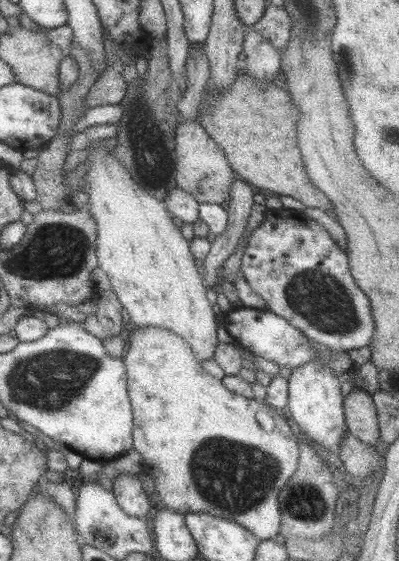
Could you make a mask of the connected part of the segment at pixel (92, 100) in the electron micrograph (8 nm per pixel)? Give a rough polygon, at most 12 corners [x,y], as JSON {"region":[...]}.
{"region":[[109,66],[84,98],[88,107],[118,104],[128,87]]}

